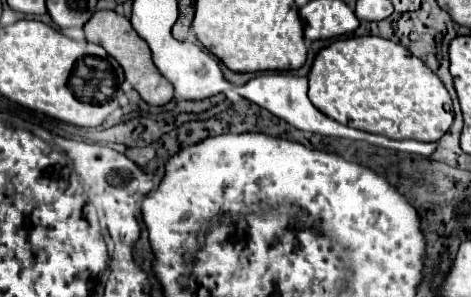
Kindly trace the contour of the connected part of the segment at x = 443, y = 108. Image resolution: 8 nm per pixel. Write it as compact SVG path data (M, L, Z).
M374 37L340 39L324 47L308 73L310 101L342 125L390 139L438 141L452 125L452 99L442 81L406 47Z

